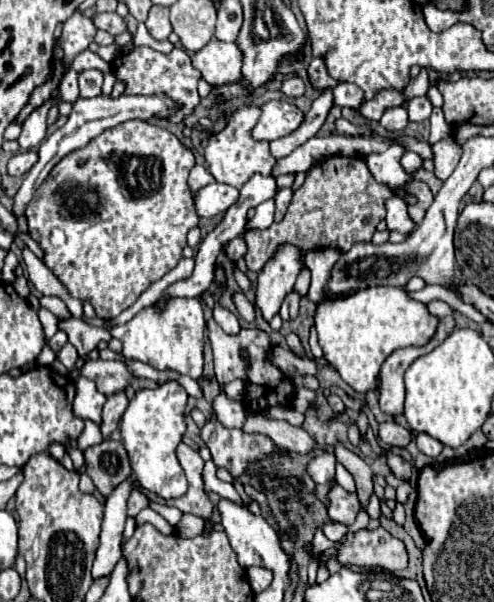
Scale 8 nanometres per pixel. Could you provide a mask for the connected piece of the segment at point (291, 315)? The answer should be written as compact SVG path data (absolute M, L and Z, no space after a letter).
M293 291L285 297L285 301L281 305L281 311L279 311L283 321L293 321L299 315L299 301L301 301L301 295L297 291Z

